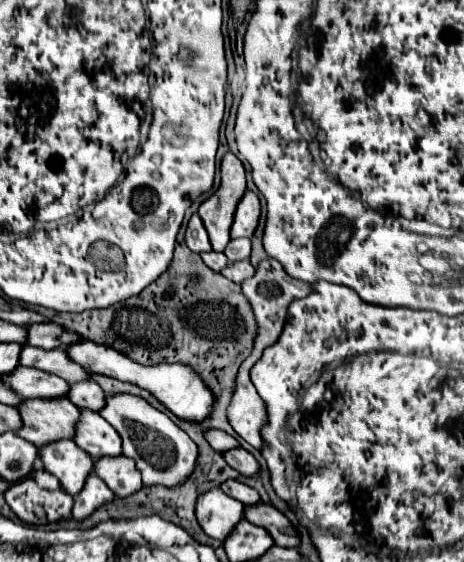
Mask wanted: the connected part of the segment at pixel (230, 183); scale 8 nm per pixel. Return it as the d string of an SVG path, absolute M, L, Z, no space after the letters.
M228 152L222 158L220 172L222 172L220 188L210 198L206 198L198 208L198 216L202 218L208 230L214 252L224 252L230 240L230 226L234 222L236 206L246 192L244 166L232 152Z

